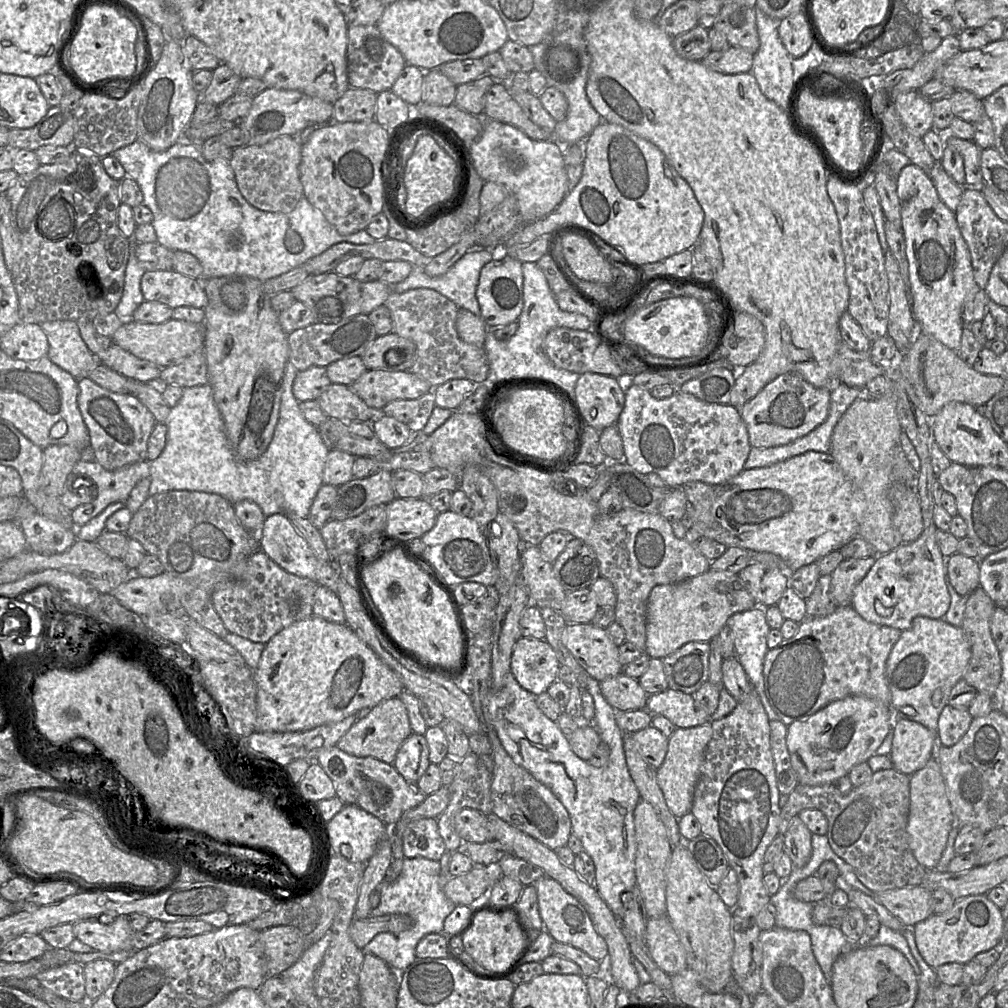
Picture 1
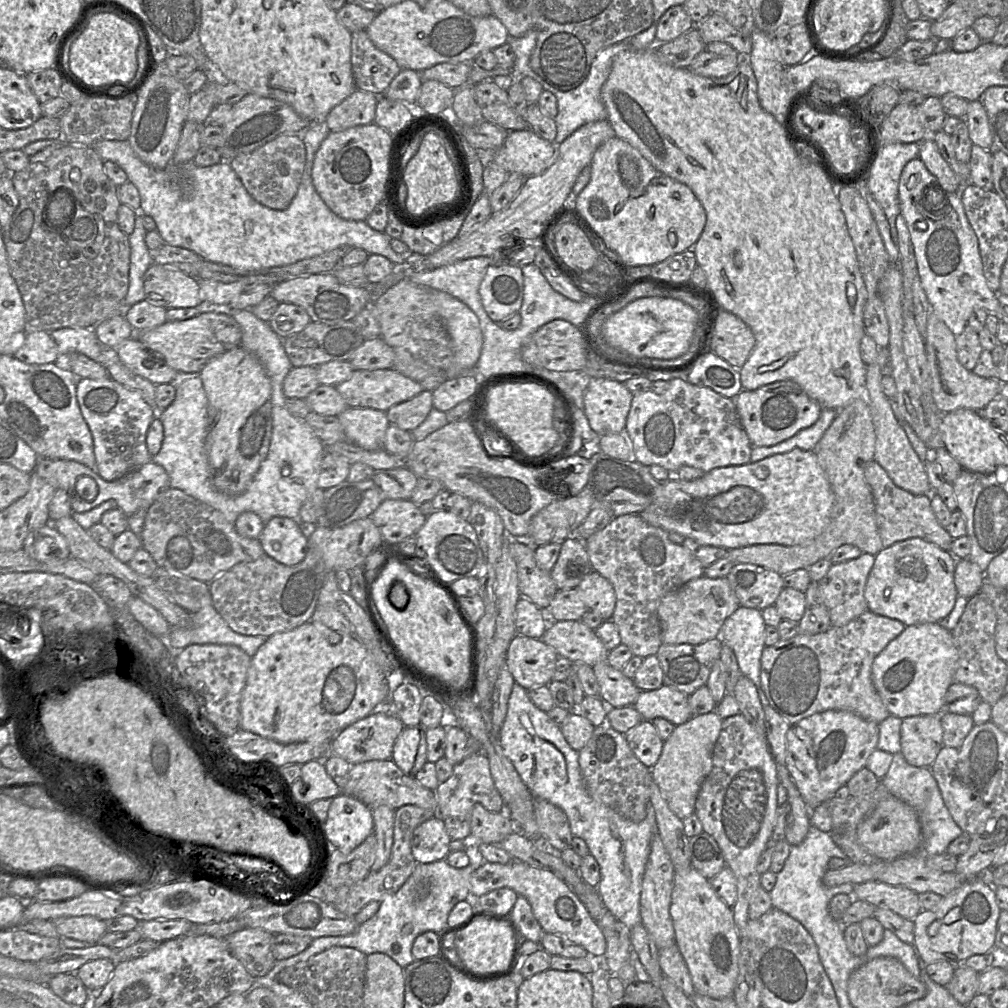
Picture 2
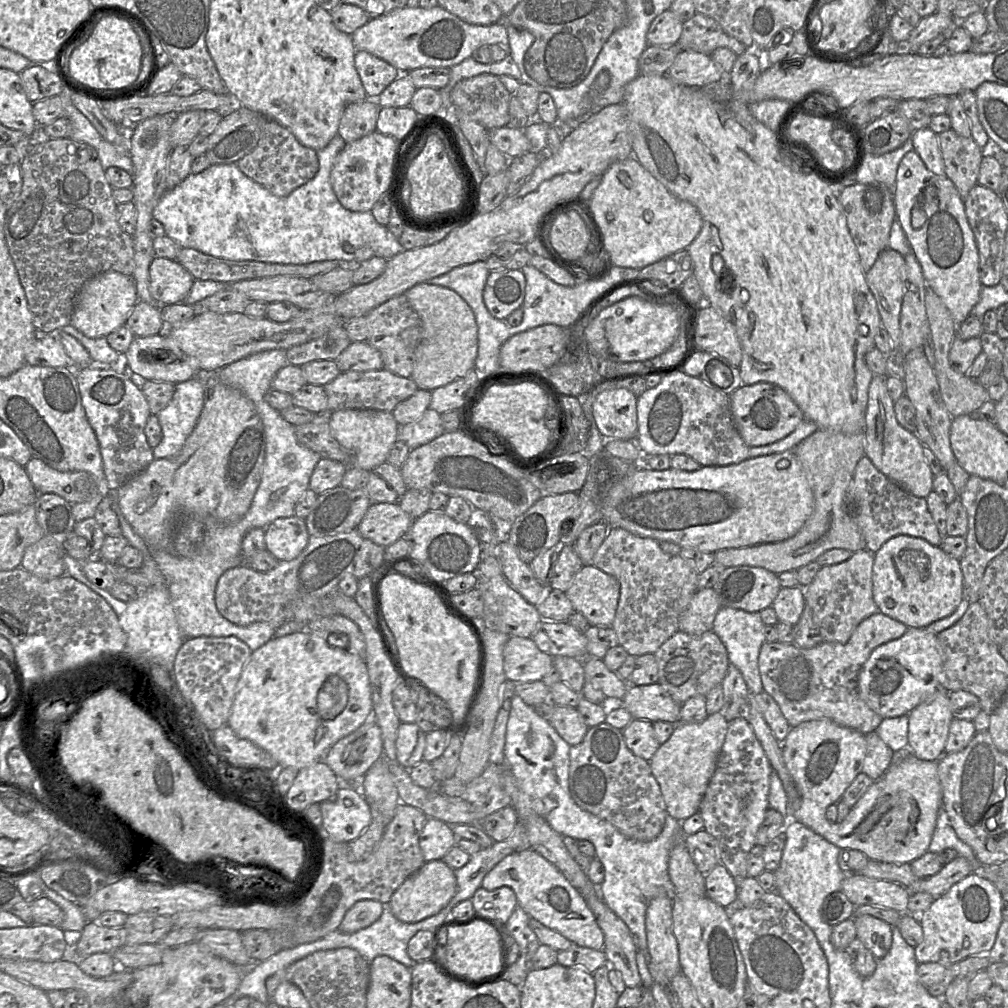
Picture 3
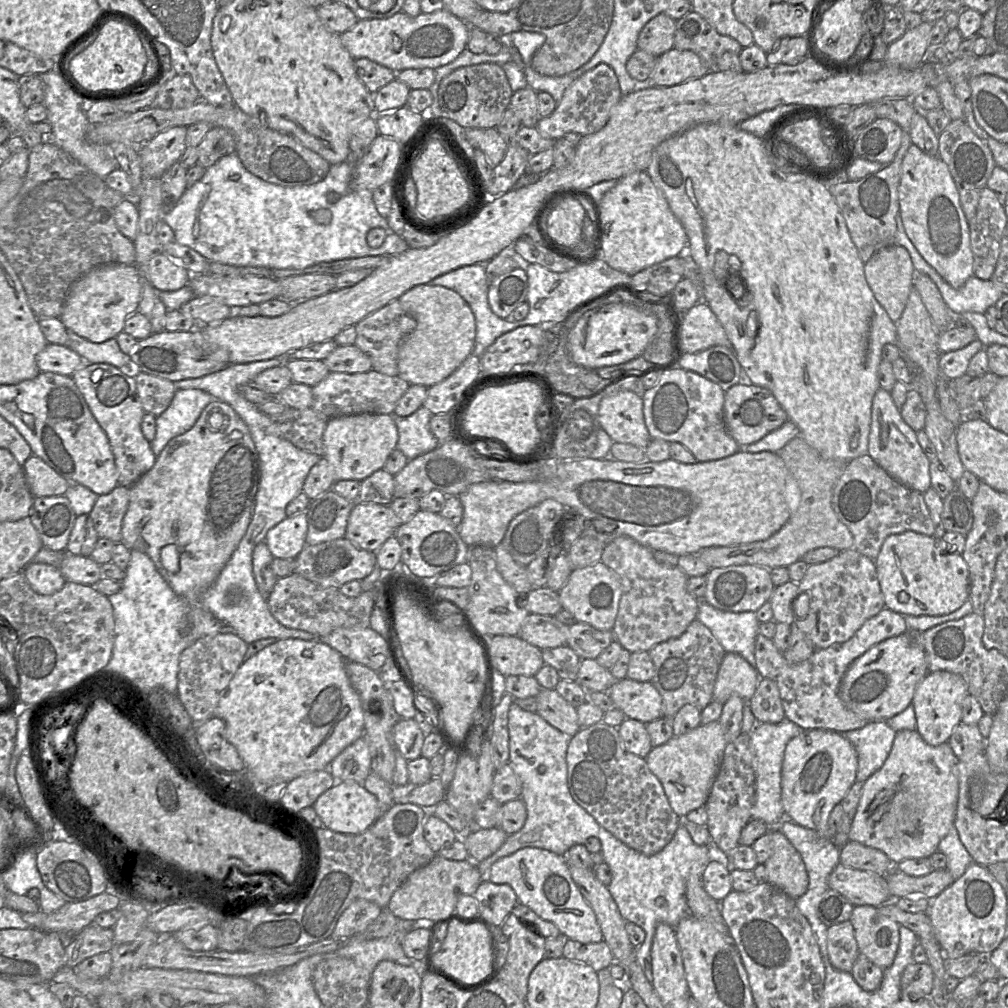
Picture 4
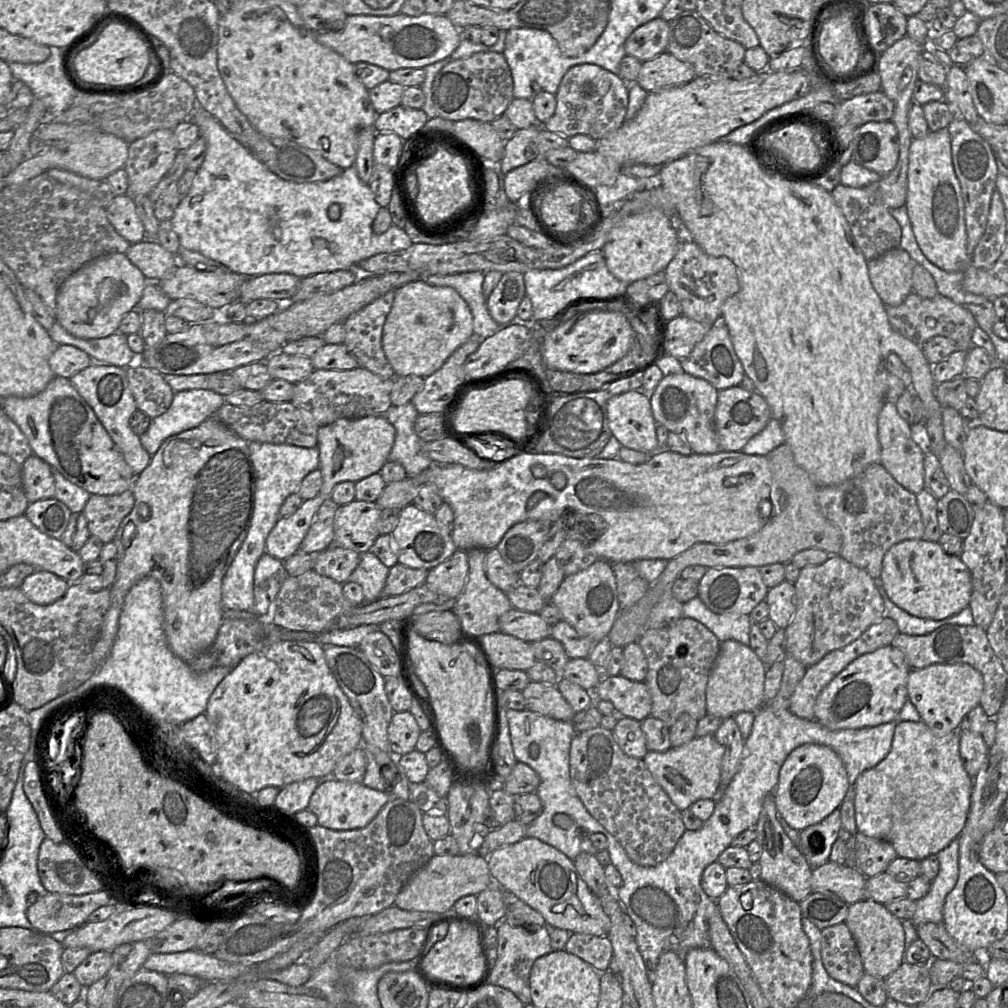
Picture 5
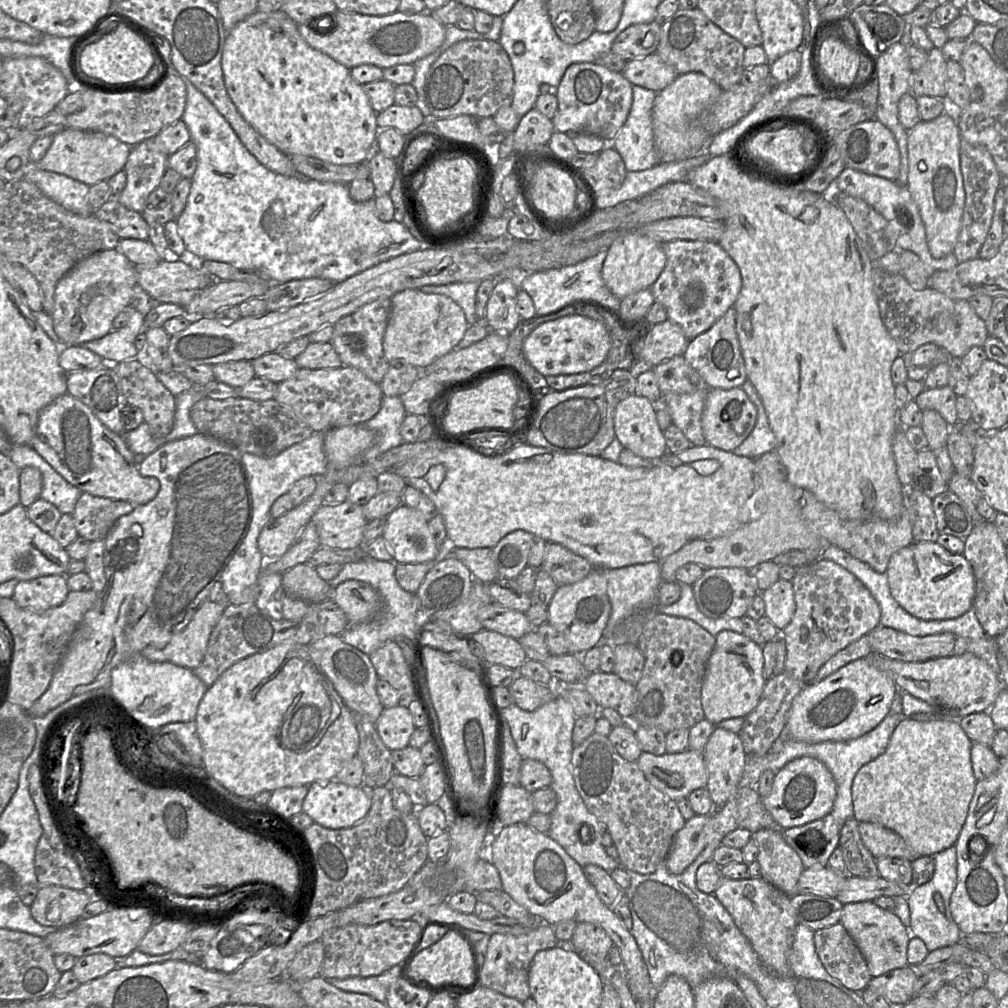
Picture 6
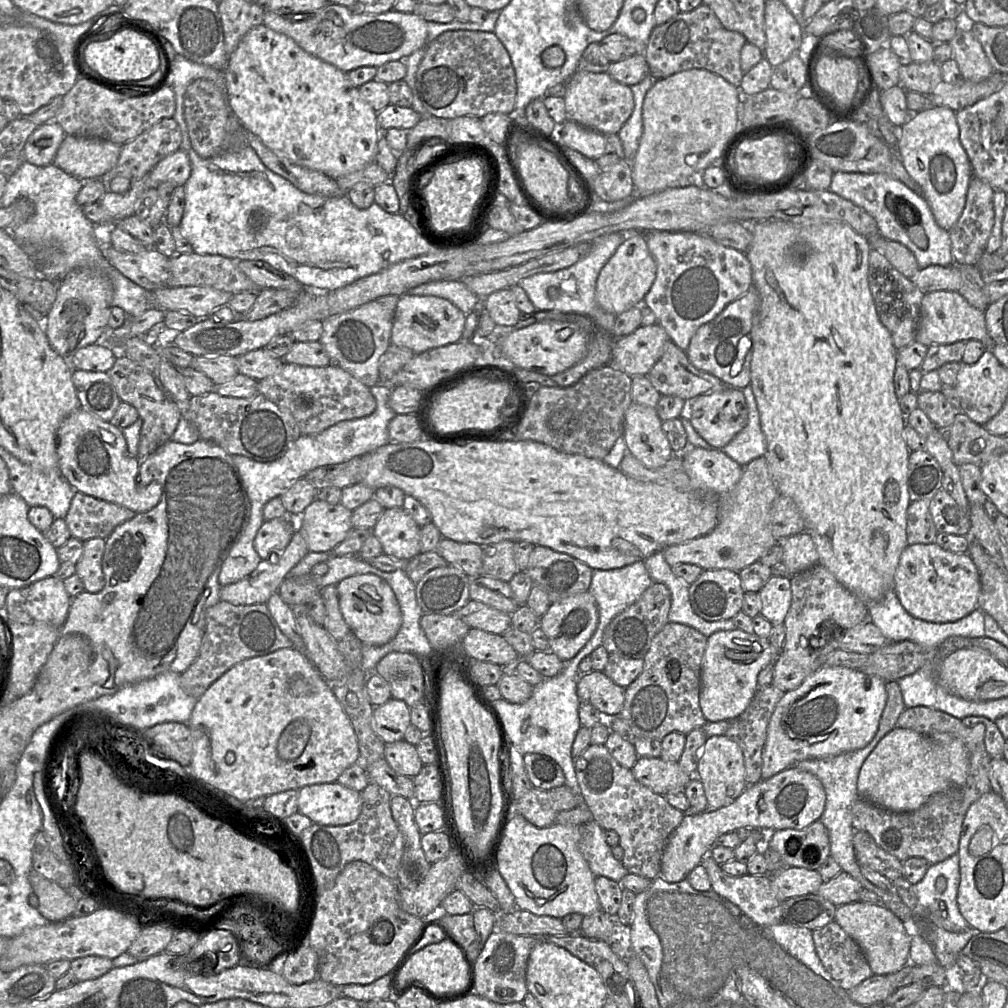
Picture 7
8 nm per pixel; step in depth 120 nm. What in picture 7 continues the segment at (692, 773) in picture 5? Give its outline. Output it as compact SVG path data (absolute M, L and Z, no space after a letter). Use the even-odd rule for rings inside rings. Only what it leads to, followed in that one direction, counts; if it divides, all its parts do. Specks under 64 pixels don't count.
M638 757L631 771L639 783L660 795L684 791L691 780L678 762L665 761L661 757Z

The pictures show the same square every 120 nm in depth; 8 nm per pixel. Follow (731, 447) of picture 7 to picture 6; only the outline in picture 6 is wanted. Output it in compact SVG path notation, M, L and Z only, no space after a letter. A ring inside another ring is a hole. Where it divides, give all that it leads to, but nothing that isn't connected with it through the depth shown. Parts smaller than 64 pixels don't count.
M746 379L741 388L757 408L757 419L751 433L733 452L739 456L755 460L764 453L775 449L776 438L769 425L768 416L762 400L752 382Z

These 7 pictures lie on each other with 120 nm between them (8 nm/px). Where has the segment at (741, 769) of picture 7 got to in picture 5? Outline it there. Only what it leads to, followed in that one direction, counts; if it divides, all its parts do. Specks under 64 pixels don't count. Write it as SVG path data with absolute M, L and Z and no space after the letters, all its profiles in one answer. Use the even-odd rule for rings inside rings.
M734 717L722 719L714 736L724 748L720 785L727 787L739 769L745 739L743 739Z

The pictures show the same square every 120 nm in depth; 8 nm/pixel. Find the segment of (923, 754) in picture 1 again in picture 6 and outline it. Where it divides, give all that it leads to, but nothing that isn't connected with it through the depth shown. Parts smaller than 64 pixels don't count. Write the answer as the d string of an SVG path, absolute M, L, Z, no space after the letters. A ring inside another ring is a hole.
M878 653L865 657L871 665L887 675L899 691L927 702L941 719L960 721L963 717L988 711L1004 688L998 674L989 664L972 653L934 658L923 662L904 662Z

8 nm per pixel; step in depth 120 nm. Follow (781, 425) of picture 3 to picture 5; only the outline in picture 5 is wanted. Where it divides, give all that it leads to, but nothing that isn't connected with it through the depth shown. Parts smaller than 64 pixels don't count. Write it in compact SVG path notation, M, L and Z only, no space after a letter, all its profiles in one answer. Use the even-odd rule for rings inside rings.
M739 385L718 391L714 428L721 451L741 451L766 426L770 418L771 409L759 392L746 390Z

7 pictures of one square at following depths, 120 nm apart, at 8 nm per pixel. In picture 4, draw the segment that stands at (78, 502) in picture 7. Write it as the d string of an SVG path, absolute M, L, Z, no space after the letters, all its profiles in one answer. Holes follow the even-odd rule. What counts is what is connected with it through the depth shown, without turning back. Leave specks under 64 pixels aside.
M118 485L110 493L97 497L89 516L99 538L121 542L122 522L128 505L129 487Z

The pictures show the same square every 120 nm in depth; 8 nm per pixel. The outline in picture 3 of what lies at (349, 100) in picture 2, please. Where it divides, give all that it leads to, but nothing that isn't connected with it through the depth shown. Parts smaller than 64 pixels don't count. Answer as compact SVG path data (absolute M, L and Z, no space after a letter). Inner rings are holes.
M367 98L349 104L340 119L338 134L346 143L351 143L376 131L380 106L376 99Z

